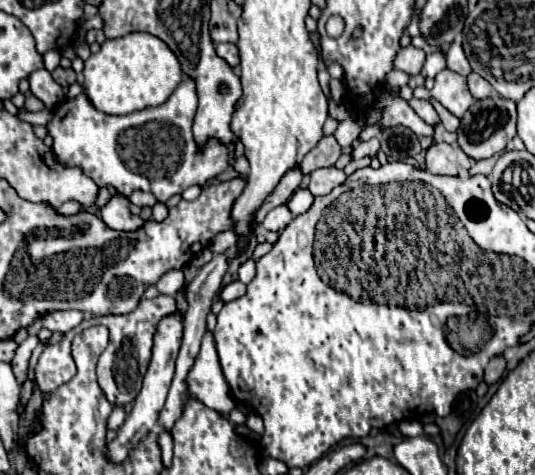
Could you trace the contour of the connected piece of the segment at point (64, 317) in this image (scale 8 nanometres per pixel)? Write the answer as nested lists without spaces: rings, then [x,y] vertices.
[[[54,311],[50,315],[40,317],[34,325],[28,327],[30,335],[36,335],[42,327],[48,327],[50,331],[62,331],[68,333],[74,327],[78,327],[84,321],[84,313],[82,311]]]

